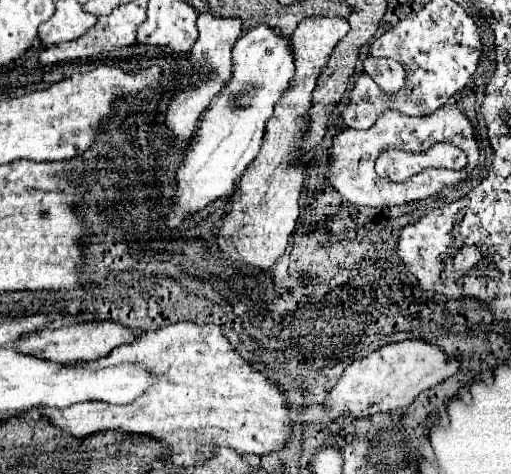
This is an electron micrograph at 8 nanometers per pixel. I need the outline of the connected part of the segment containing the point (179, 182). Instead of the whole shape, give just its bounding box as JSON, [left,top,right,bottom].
[165,26,295,230]

